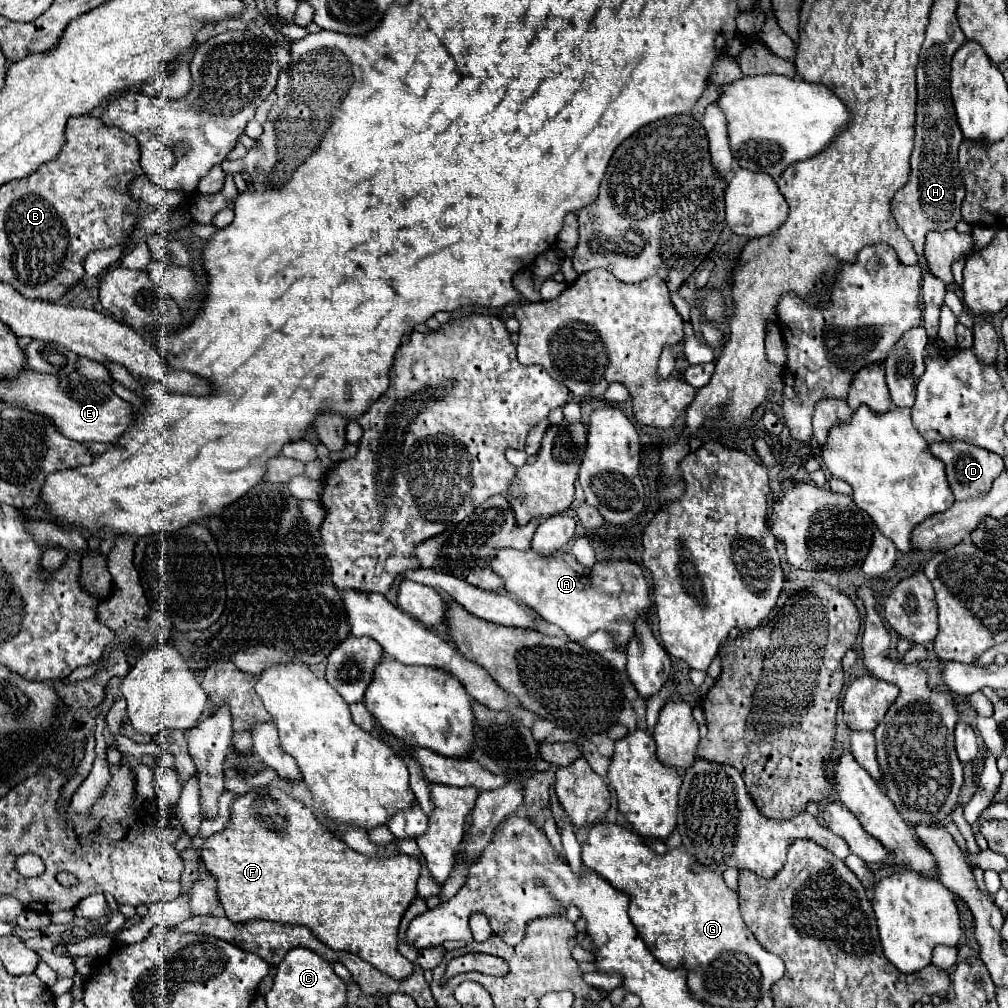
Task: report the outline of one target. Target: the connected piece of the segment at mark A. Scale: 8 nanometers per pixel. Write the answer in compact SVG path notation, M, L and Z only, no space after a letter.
M502 549L492 561L492 569L504 579L508 593L514 593L516 597L524 599L528 607L532 607L548 623L560 627L566 633L566 637L570 637L572 641L582 641L596 631L606 631L612 635L616 649L624 651L628 643L636 637L634 631L636 619L648 621L648 613L652 607L652 597L650 597L652 587L648 585L646 571L634 561L602 561L596 563L592 569L584 569L574 561L570 553L562 553L562 551L550 557L538 557L538 553L534 553L532 549L530 551Z

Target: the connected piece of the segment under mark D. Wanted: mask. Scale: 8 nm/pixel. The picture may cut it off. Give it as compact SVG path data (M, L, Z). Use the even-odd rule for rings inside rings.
M952 441L952 443L932 443L930 451L934 453L934 457L938 457L940 461L944 461L946 465L946 477L948 483L954 491L956 501L964 501L964 499L974 499L978 495L986 495L986 491L990 489L990 485L994 483L994 479L1004 471L1004 461L1002 457L998 457L996 453L990 453L982 447L970 445L970 443L962 443L962 441Z

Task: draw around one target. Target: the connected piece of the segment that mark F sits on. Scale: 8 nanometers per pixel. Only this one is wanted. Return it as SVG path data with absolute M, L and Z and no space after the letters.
M264 785L258 791L240 795L230 805L226 827L204 839L200 855L206 869L218 881L218 899L230 921L246 923L260 919L310 927L330 949L350 951L396 981L404 981L412 973L414 965L398 953L398 927L404 911L416 897L416 881L420 875L418 859L408 855L372 859L352 851L344 841L336 839L302 801L274 785Z

